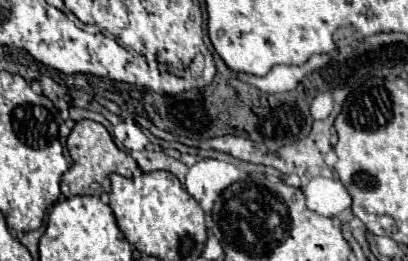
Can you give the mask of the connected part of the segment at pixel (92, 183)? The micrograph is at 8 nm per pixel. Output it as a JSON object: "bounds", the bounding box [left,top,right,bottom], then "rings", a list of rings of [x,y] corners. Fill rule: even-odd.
{"bounds":[63,119,137,197],"rings":[[[83,119],[75,123],[75,127],[71,129],[71,135],[67,137],[67,149],[73,159],[73,165],[64,173],[63,182],[68,183],[73,189],[73,195],[97,195],[99,197],[101,193],[109,193],[111,173],[131,177],[133,169],[137,169],[135,159],[113,143],[109,131],[101,123],[95,123],[91,119]]]}

